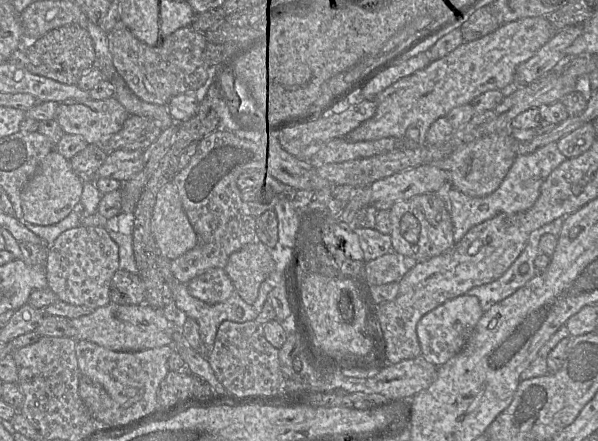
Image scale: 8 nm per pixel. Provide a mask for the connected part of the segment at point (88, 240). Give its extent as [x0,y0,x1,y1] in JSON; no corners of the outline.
[46,225,119,309]

